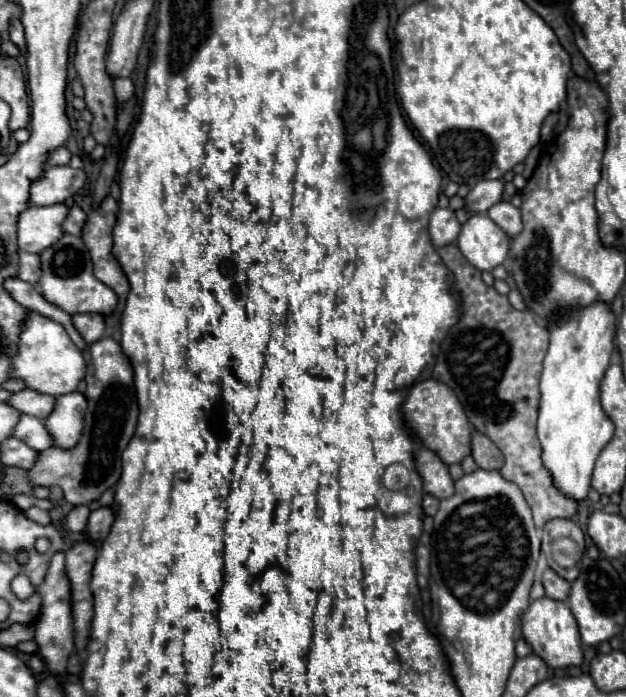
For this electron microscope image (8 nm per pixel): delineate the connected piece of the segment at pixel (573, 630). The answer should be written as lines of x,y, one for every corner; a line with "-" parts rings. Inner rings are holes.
538,598
530,604
522,618
522,632
526,642
532,646
532,652
538,654
550,668
566,668
580,666
584,662
582,640
578,638
578,622
574,622
574,614
566,602
558,602
554,598

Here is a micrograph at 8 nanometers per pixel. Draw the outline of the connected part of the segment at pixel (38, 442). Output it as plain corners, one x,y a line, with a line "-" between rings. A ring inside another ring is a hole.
28,414
20,416
20,422
14,430
14,436
26,442
30,448
42,452
50,446
54,446
54,438
50,438
50,432
46,430
46,424
40,418
30,418

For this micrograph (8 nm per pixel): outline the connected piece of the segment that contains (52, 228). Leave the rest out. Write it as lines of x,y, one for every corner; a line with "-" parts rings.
66,204
30,206
18,220
18,248
40,254
50,248
62,234
62,222
68,216

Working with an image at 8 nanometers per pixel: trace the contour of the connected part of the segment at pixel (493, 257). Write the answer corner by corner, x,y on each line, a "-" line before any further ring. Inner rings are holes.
474,214
458,236
458,248
464,258
478,270
494,270
504,264
510,250
510,238
482,214

